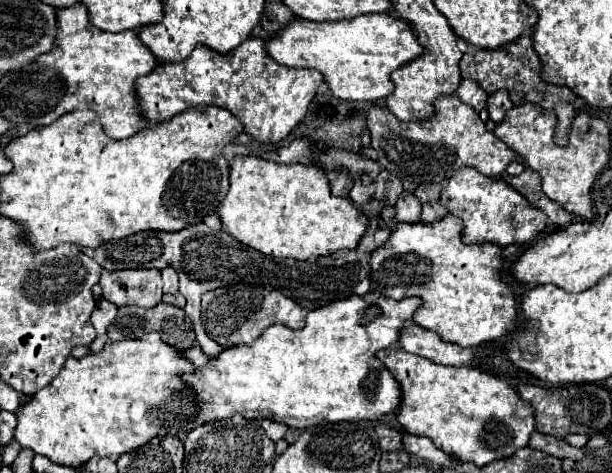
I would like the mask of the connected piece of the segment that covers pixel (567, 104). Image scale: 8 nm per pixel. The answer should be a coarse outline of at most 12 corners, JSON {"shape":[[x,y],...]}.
{"shape":[[533,40],[499,50],[469,46],[461,78],[487,94],[507,90],[513,106],[557,114],[555,142],[567,146],[575,98],[541,80]]}

